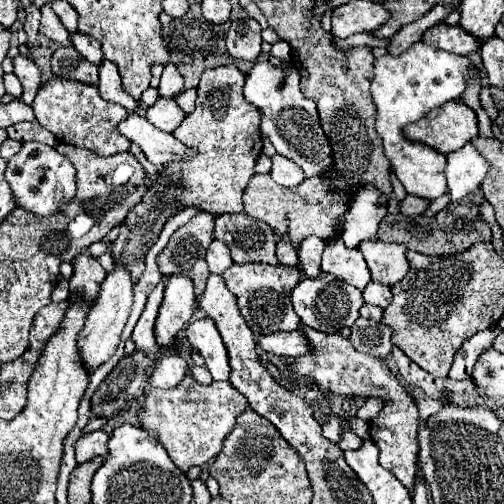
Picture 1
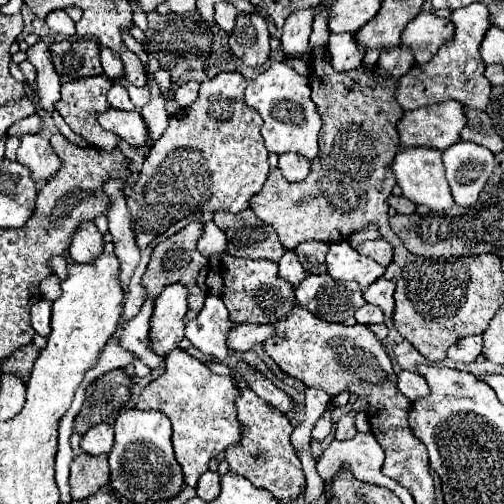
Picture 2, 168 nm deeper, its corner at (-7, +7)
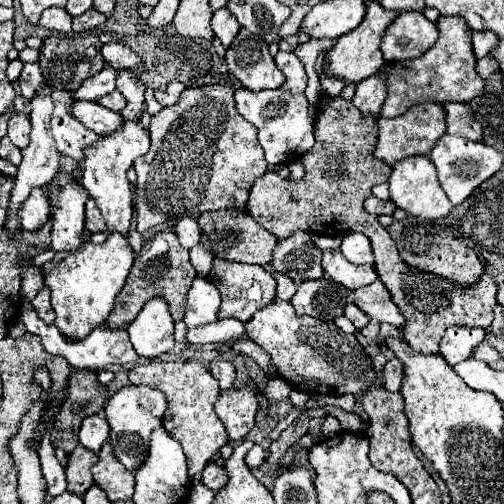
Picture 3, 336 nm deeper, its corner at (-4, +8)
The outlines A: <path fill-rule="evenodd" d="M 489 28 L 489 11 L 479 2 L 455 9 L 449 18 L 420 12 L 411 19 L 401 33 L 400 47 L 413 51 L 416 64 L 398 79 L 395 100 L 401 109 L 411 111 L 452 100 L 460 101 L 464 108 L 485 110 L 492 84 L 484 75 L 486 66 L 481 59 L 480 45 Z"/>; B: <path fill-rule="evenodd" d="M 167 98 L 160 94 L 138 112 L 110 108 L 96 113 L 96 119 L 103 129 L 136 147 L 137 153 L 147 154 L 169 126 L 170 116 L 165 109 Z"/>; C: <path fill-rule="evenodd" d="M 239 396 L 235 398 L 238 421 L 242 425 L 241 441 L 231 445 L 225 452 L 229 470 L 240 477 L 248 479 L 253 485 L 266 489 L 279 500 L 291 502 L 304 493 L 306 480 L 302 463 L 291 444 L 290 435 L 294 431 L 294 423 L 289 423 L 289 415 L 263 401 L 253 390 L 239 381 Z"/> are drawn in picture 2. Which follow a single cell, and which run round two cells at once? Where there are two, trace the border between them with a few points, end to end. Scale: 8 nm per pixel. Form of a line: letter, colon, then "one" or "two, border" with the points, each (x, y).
A: two, border (449, 18), (448, 20), (453, 28), (452, 37), (430, 59), (416, 64)
B: two, border (138, 112), (146, 126), (147, 133), (146, 141), (136, 148)
C: one

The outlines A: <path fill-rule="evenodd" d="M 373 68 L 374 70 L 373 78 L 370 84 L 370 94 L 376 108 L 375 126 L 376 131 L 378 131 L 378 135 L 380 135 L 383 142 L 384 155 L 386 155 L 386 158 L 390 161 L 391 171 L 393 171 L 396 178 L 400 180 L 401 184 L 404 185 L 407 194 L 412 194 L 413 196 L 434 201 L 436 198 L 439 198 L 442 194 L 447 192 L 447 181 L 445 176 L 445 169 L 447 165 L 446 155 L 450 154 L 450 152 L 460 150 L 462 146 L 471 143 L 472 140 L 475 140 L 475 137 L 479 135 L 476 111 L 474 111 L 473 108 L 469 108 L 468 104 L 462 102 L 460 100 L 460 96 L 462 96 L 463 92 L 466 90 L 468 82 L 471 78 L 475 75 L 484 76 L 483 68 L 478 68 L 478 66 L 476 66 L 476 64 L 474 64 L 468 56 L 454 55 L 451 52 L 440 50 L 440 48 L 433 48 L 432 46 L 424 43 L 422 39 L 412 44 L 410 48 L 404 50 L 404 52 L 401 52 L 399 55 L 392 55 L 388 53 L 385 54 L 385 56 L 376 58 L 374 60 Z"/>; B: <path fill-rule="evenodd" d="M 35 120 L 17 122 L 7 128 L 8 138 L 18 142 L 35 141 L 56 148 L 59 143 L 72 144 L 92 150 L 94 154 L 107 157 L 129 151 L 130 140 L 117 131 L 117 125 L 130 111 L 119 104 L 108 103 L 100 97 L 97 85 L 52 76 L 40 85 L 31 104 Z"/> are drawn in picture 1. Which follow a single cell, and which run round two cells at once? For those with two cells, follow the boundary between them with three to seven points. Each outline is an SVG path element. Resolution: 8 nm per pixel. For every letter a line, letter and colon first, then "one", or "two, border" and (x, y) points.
A: two, border (459, 99), (430, 109), (403, 128), (408, 138), (426, 143), (445, 155)
B: two, border (35, 118), (51, 133), (58, 143)

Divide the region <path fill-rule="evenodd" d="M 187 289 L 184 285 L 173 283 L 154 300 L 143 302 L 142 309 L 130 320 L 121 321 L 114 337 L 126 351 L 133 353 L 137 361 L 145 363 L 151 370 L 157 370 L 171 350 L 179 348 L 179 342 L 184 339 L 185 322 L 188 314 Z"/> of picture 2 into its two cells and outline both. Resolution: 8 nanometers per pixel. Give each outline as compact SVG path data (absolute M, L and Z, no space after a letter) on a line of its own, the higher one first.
M173 283L154 299L148 337L151 349L164 359L171 350L179 348L179 342L184 339L187 295L184 285Z
M154 300L143 302L142 309L130 320L121 321L114 337L126 351L133 353L137 361L157 370L165 359L151 349L149 329Z

